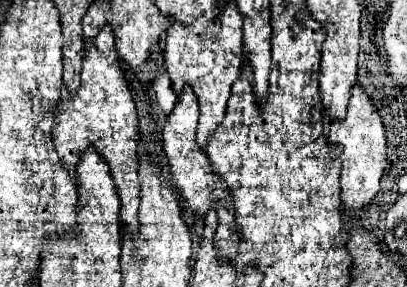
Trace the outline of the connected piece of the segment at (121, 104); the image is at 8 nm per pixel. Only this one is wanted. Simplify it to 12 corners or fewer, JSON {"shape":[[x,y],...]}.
{"shape":[[112,27],[86,43],[52,129],[69,175],[94,145],[138,231],[138,117]]}

